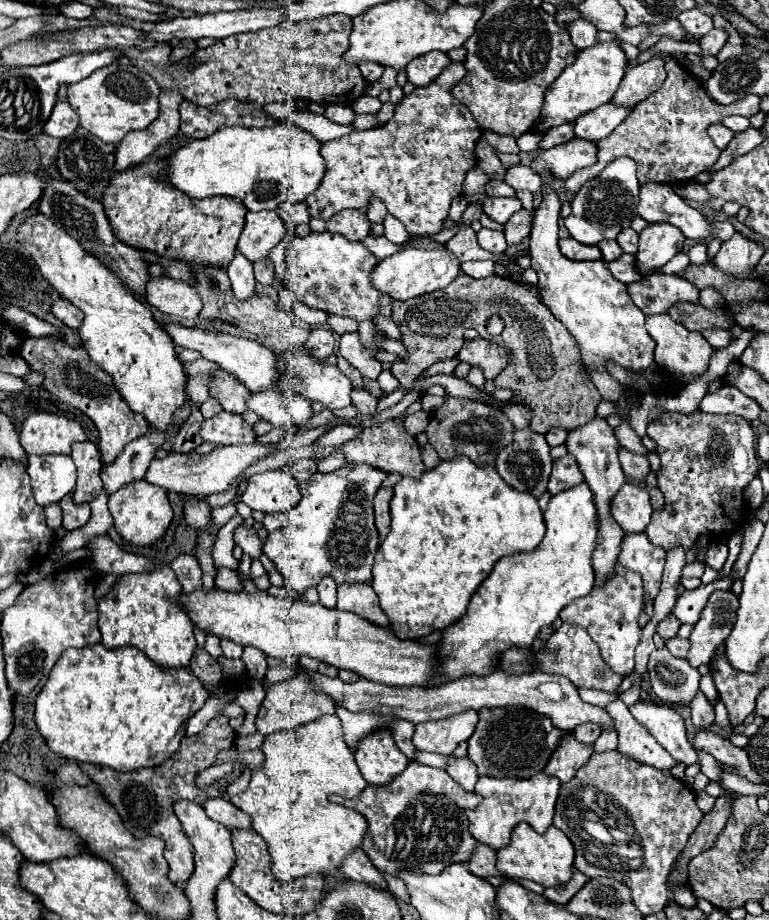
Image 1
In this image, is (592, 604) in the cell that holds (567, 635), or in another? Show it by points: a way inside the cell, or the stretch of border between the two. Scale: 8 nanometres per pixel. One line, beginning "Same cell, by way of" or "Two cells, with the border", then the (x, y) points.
Two cells, with the border (564, 623), (584, 628), (590, 635), (590, 638), (598, 645), (600, 656), (602, 656), (604, 662), (616, 674), (623, 677)

